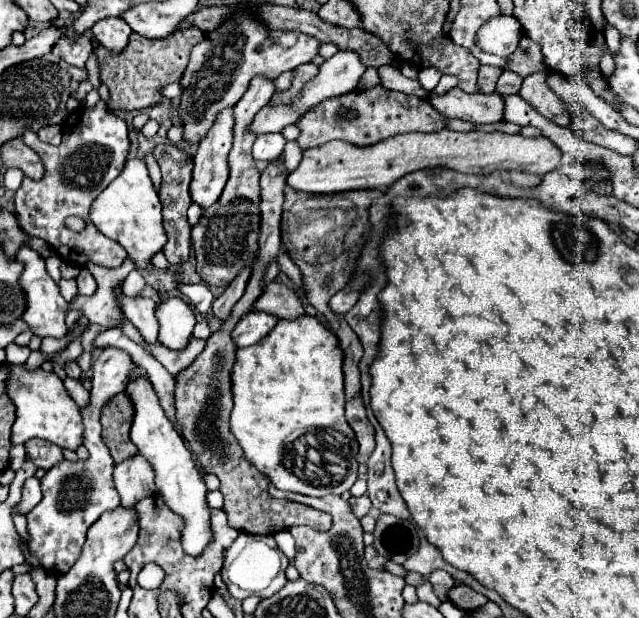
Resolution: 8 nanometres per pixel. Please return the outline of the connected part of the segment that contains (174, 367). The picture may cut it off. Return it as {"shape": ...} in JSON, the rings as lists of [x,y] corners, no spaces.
{"shape":[[[192,338],[183,351],[172,351],[165,346],[149,344],[152,356],[173,376],[185,369],[203,351],[206,340]]]}

